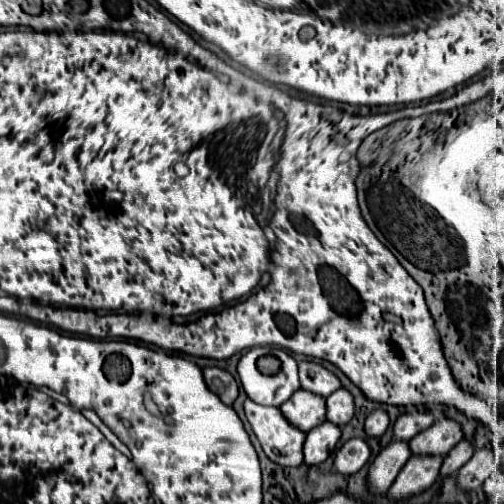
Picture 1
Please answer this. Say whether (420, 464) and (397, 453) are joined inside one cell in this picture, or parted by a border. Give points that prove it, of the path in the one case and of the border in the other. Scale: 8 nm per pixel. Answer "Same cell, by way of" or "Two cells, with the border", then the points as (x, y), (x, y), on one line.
Two cells, with the border (387, 494), (398, 473), (400, 473), (402, 467), (404, 467), (413, 454)

